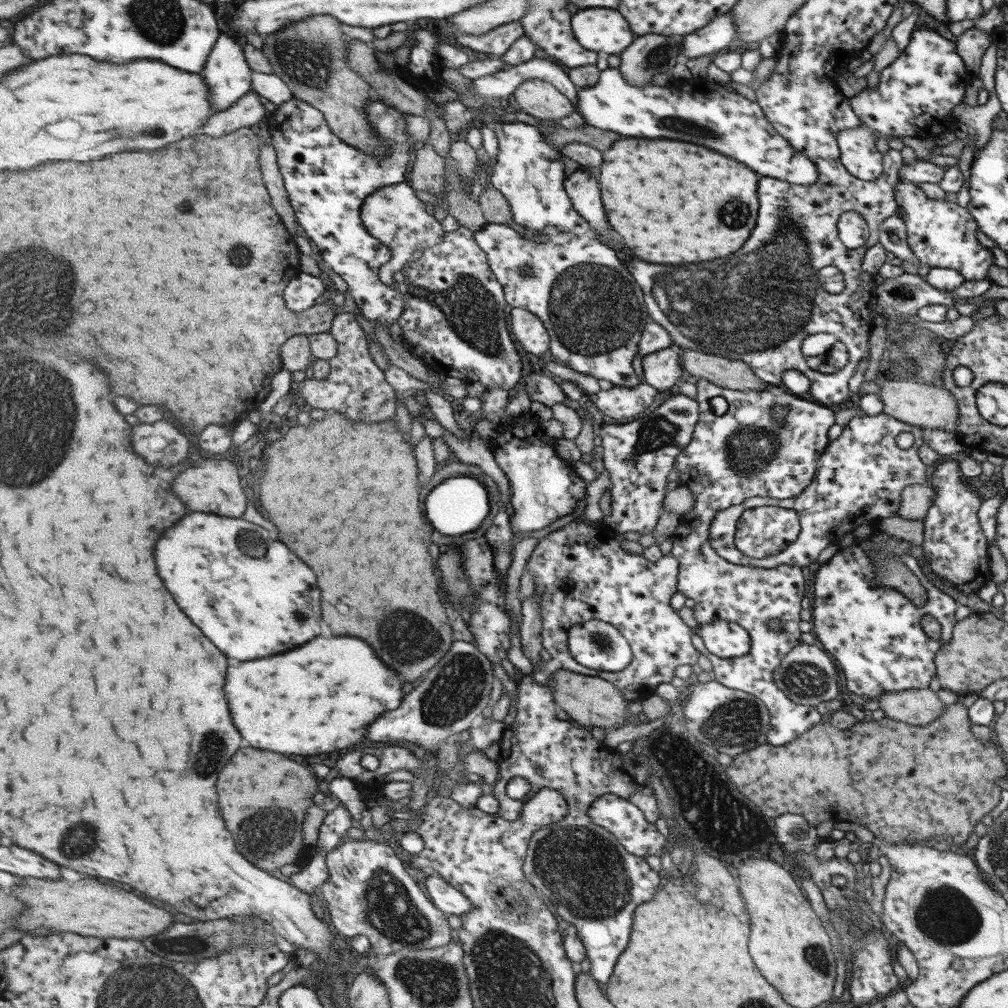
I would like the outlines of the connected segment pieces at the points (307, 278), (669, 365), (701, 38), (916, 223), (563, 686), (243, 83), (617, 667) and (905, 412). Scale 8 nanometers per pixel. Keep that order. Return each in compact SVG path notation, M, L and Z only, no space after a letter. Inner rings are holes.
M301 273L285 289L284 299L289 310L303 312L315 306L319 296L328 296L330 292L329 283L324 276Z
M665 347L646 354L641 360L643 383L652 386L657 392L671 389L681 376L677 354L673 348Z
M731 13L721 14L721 16L708 21L699 30L682 37L680 60L704 54L711 55L721 48L726 48L727 44L735 39L735 36L735 26L731 22Z
M901 180L893 187L894 201L898 210L902 209L900 219L906 230L907 246L919 259L920 264L929 268L948 268L957 271L965 281L985 279L987 268L993 264L991 253L975 239L978 229L974 218L966 207L956 202L929 199L914 183Z
M560 668L554 674L554 694L555 702L559 709L567 712L570 720L581 726L598 726L609 729L615 724L628 722L629 700L624 695L623 690L619 690L612 682L601 677L587 676L564 668Z
M229 32L221 33L205 65L205 80L213 90L216 112L228 110L252 90L253 73L243 50L243 42Z
M595 619L584 622L584 624L576 624L572 630L570 630L569 642L569 652L572 652L574 657L583 666L589 669L605 672L619 672L629 666L632 657L626 636L618 628L602 620ZM598 636L607 638L607 644L595 642L595 638L598 638Z
M913 379L887 381L877 393L883 404L881 413L891 418L920 427L921 429L937 429L947 433L955 433L958 422L957 404L953 396L945 388L937 385L925 385Z

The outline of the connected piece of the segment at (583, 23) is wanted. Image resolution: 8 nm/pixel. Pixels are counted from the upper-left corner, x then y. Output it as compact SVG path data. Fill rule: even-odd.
M579 9L572 16L572 28L585 48L602 55L619 55L635 40L628 19L617 9Z

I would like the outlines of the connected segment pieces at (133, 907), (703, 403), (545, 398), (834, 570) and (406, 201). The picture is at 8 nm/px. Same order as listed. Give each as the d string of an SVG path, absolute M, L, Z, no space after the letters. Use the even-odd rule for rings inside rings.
M35 877L22 878L20 890L16 890L13 896L21 899L25 905L25 911L17 917L16 928L23 931L48 928L52 932L72 932L90 937L119 938L144 940L150 936L161 934L171 928L175 922L175 916L159 908L147 900L141 900L141 896L121 890L117 886L101 884L99 880L79 880L69 882L62 879L53 881Z
M700 379L696 383L695 402L698 405L698 419L692 433L692 440L684 449L681 449L677 457L675 472L681 486L688 488L693 495L695 504L692 510L681 516L678 525L672 532L670 554L677 562L680 562L679 589L685 598L691 598L694 602L692 608L696 627L707 624L711 620L727 620L737 623L745 629L750 638L750 648L743 656L733 658L719 658L705 650L701 637L697 634L692 636L693 647L697 652L703 654L711 663L712 678L719 684L733 690L740 690L752 694L760 700L768 710L769 728L766 734L766 742L773 746L781 746L791 742L809 727L819 724L823 719L820 708L791 702L772 681L772 670L780 663L780 660L793 647L801 643L799 638L799 602L805 590L805 580L801 575L801 569L787 564L780 564L775 569L757 569L753 566L741 566L723 560L714 553L708 543L708 530L710 520L715 517L716 512L725 510L731 506L741 504L745 499L751 497L769 497L773 499L795 498L812 481L817 466L817 459L822 450L828 444L827 431L835 424L834 413L828 406L814 402L810 398L799 398L789 395L783 390L765 391L735 391L721 389L707 380ZM715 397L725 399L727 411L719 416L711 412L709 401ZM779 405L785 411L782 422L777 423L770 418L769 407ZM771 619L780 622L778 630L770 630L766 625Z
M536 367L526 378L525 387L525 392L531 401L543 403L551 408L554 404L569 403L562 386L559 386L555 380L547 378L547 375L539 367Z
M874 531L863 539L854 539L847 547L842 549L838 547L836 553L823 565L817 569L815 578L813 578L813 604L809 606L812 611L811 620L813 628L812 634L815 634L816 644L829 652L833 660L839 665L839 670L843 672L845 678L845 688L850 694L856 694L857 697L877 699L884 692L902 692L902 690L922 689L928 686L929 680L936 676L934 656L941 645L947 644L952 635L953 625L956 623L954 612L957 606L951 597L942 593L936 587L933 587L927 578L921 573L914 557L907 553L907 546L910 542L905 542L900 538L888 536L880 549L888 555L897 555L903 564L918 578L921 586L927 594L927 602L921 606L915 606L904 594L898 590L891 589L889 586L876 586L873 582L874 570L872 570L872 558L868 552L872 547L872 536ZM924 614L929 614L941 626L941 635L938 640L932 640L921 630L919 620Z
M408 181L376 190L371 196L368 196L360 212L361 219L368 231L385 243L393 253L393 258L378 268L379 280L390 286L393 281L401 277L403 264L410 262L411 256L417 250L424 251L441 244L446 235L441 222L427 212L425 202L420 199L420 196L417 196L415 188Z

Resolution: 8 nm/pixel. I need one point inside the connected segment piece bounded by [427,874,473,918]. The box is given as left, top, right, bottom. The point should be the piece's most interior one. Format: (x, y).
(446, 897)

